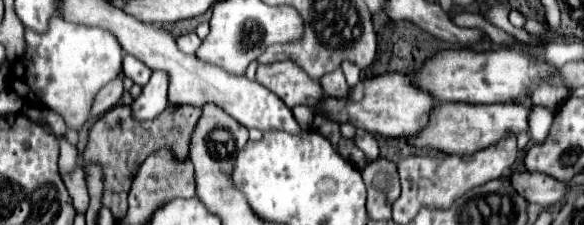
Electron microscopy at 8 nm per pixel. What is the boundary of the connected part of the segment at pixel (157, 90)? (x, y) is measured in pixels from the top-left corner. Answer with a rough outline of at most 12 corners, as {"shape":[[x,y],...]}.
{"shape":[[153,71],[131,105],[135,119],[157,117],[169,105],[169,75]]}

